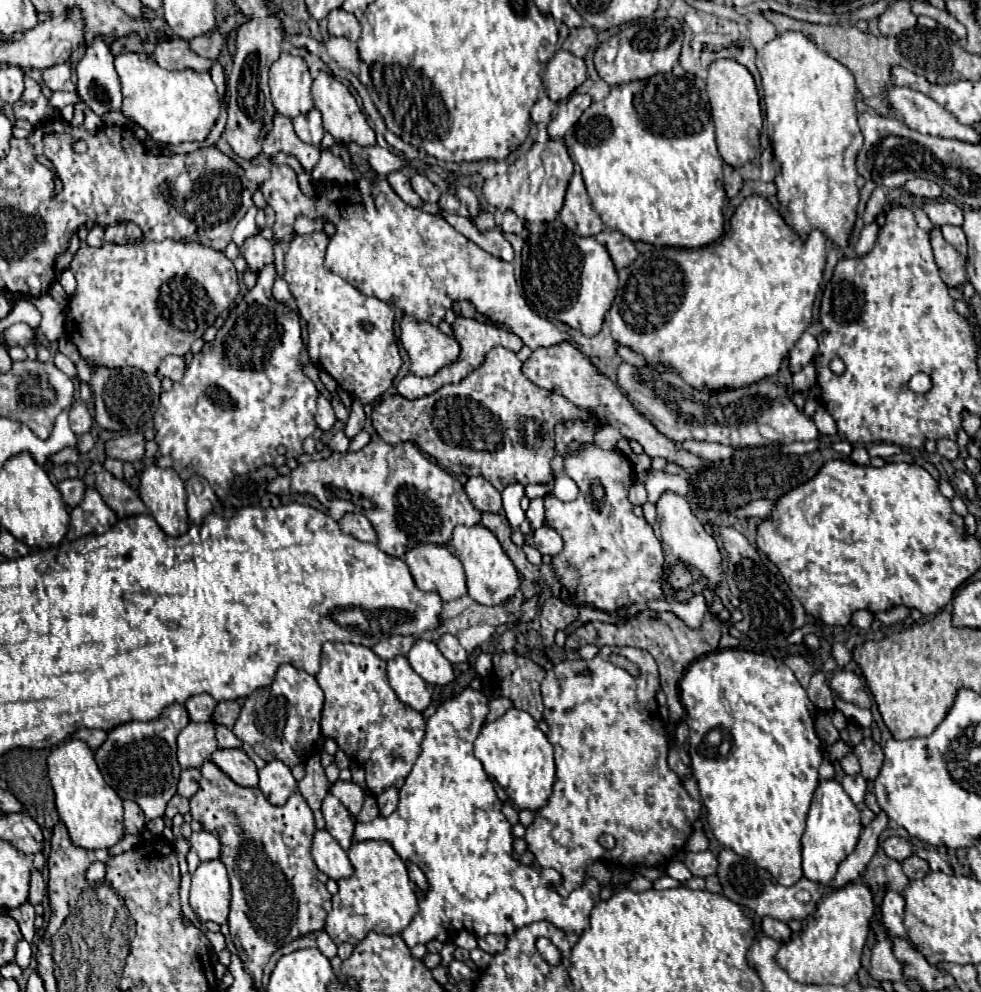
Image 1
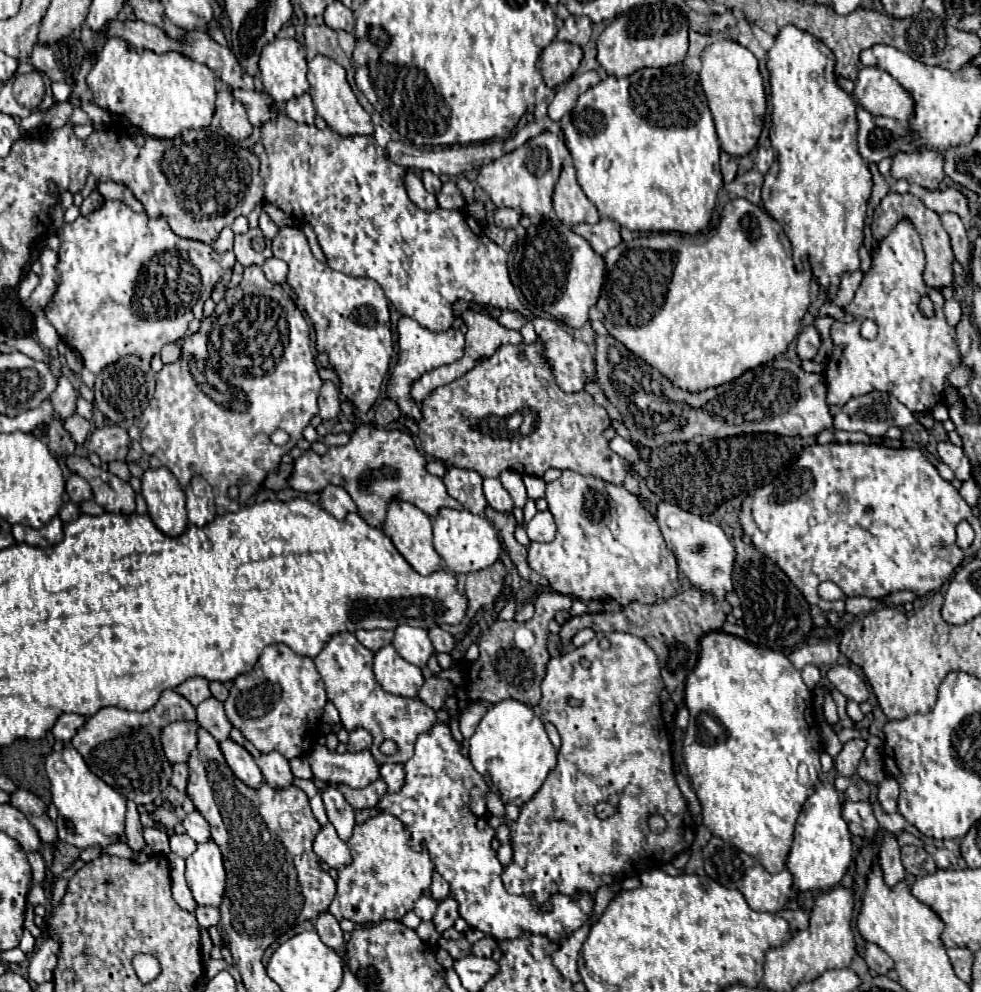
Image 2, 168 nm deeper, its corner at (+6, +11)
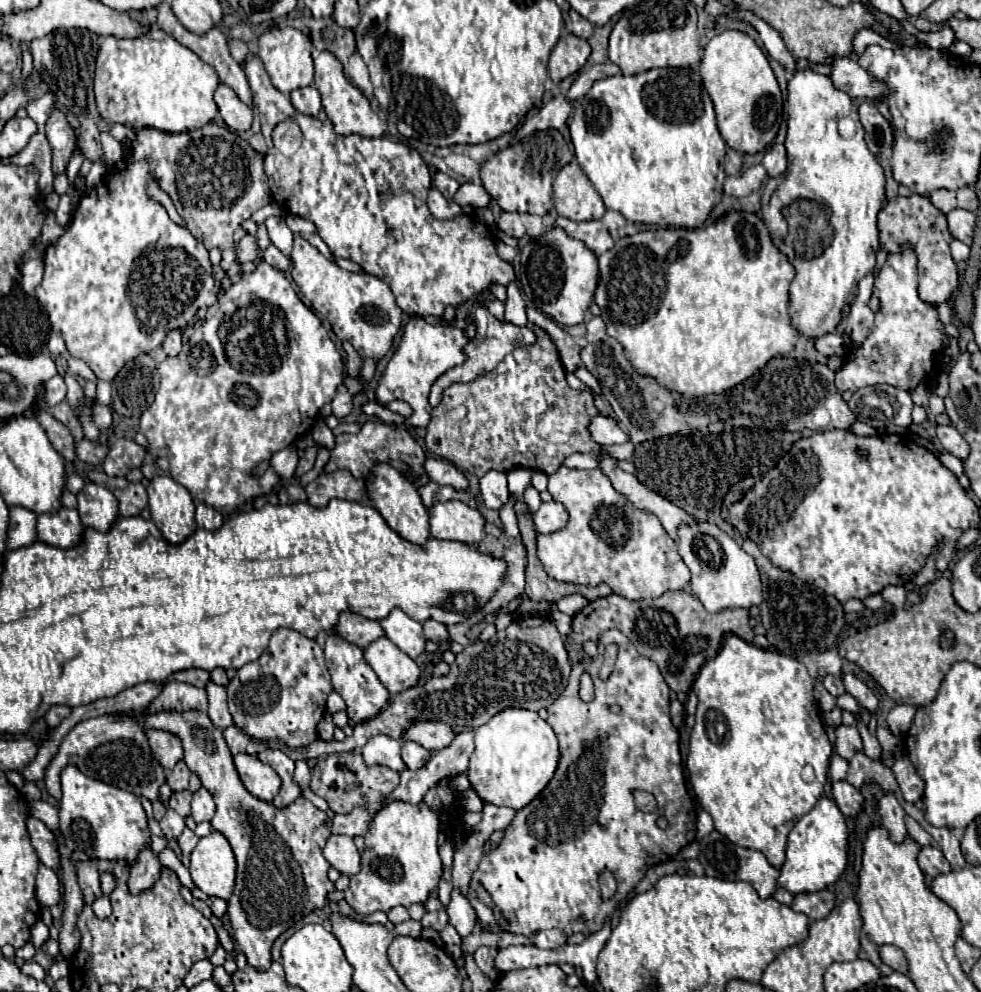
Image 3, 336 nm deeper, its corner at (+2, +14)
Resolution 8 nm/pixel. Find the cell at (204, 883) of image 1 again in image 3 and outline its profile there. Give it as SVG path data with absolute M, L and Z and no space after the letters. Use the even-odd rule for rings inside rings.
M212 831L198 841L188 869L196 887L206 895L226 901L230 899L236 879L236 859L228 839L222 833Z

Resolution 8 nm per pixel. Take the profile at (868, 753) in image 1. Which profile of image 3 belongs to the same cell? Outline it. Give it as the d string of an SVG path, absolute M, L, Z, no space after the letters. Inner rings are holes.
M840 725L840 727L836 727L834 749L844 759L852 759L852 755L862 749L862 739L860 739L860 733L858 733L856 725Z

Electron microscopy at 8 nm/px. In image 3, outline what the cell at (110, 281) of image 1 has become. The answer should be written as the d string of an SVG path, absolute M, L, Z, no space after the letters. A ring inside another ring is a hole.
M126 159L122 169L114 169L114 167L108 169L108 173L102 177L102 183L98 183L96 187L86 191L84 197L80 197L80 201L76 203L76 207L72 211L70 227L64 231L64 235L58 237L54 243L50 243L46 247L44 279L36 287L36 297L38 297L40 305L48 311L52 329L64 337L64 343L66 343L66 349L70 351L70 355L82 359L98 375L98 379L104 379L104 381L112 381L128 361L136 359L142 353L150 353L152 349L160 347L170 329L184 329L188 325L188 321L196 315L196 311L200 307L208 309L212 303L216 303L216 295L218 295L218 289L216 289L216 283L214 283L214 277L212 277L212 265L210 265L210 259L208 259L208 249L196 237L192 237L192 233L188 229L176 225L168 217L166 209L148 195L146 187L148 187L150 181L156 181L156 179L154 179L146 159L138 159L138 161Z

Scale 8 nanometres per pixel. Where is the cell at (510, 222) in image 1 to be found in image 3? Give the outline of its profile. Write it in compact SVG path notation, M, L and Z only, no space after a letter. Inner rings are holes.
M502 213L498 219L498 229L504 231L508 237L524 237L526 229L522 225L522 217L518 213Z

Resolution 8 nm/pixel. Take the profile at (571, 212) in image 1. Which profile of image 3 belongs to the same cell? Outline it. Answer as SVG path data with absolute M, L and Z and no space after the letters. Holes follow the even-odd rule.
M576 161L562 167L554 181L554 209L572 221L592 221L606 213L602 197Z

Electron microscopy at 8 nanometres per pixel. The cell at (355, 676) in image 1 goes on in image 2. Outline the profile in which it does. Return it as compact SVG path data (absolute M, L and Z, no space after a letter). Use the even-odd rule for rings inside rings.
M342 632L342 634L330 636L330 640L322 648L322 652L314 658L314 664L324 680L328 700L340 712L342 726L348 732L352 732L356 728L364 728L372 734L370 752L376 758L376 764L380 764L380 766L388 764L388 762L402 764L414 754L414 742L416 742L418 734L430 730L430 724L434 724L434 720L436 720L436 712L430 706L422 704L418 698L404 698L404 696L396 696L396 694L382 690L382 686L374 678L374 670L372 670L374 652L372 650L364 648L356 640L354 634ZM386 738L390 738L398 744L398 752L394 756L384 756L378 750L378 746Z

